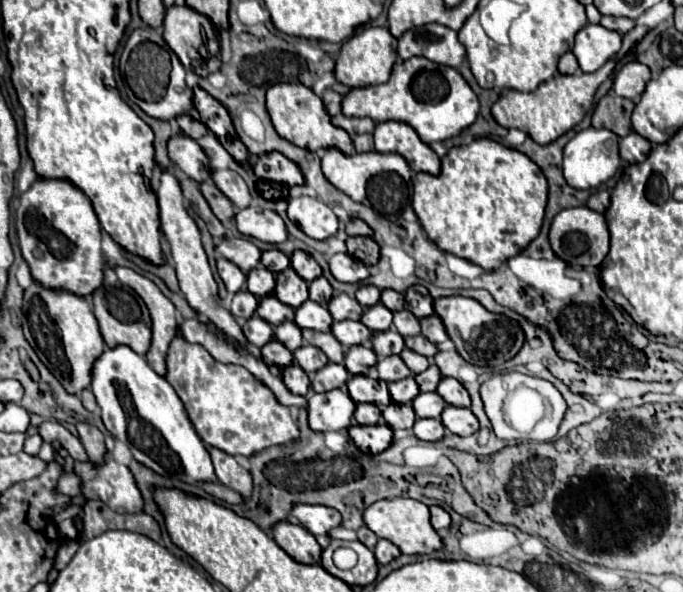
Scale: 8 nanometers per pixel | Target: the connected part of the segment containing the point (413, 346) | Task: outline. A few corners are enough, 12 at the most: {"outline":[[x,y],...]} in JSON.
{"outline":[[423,335],[405,337],[405,347],[431,359],[437,347]]}

